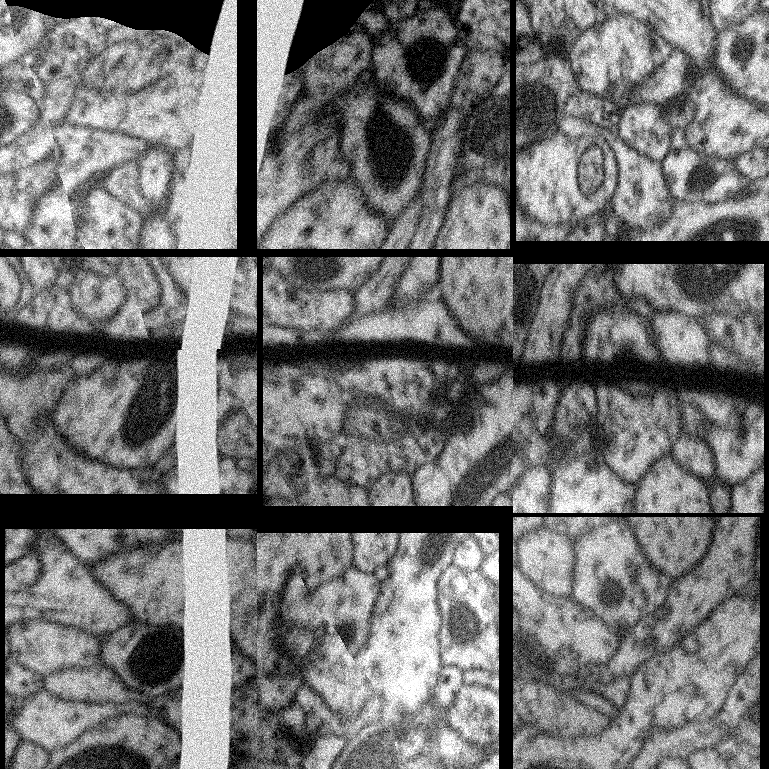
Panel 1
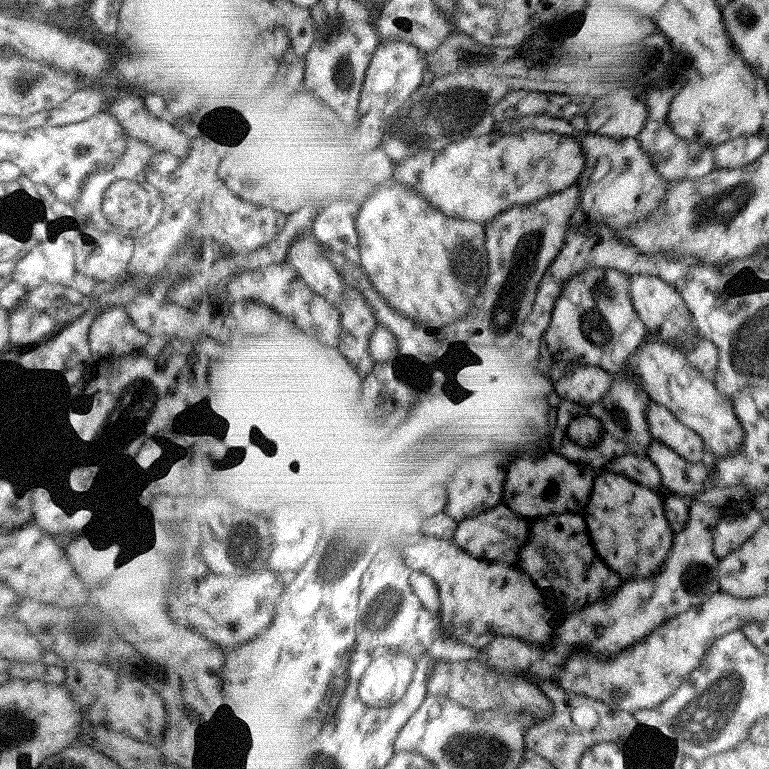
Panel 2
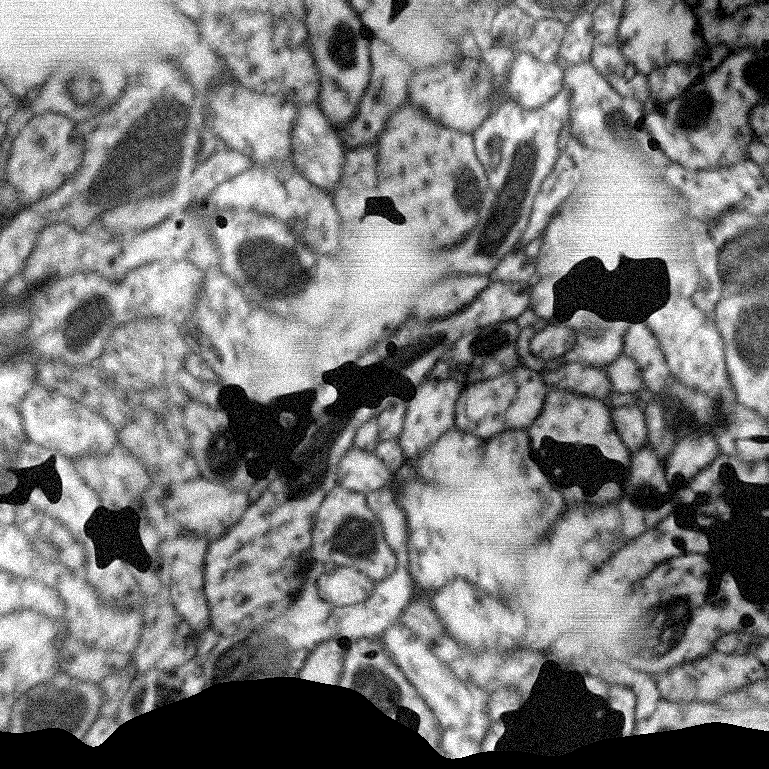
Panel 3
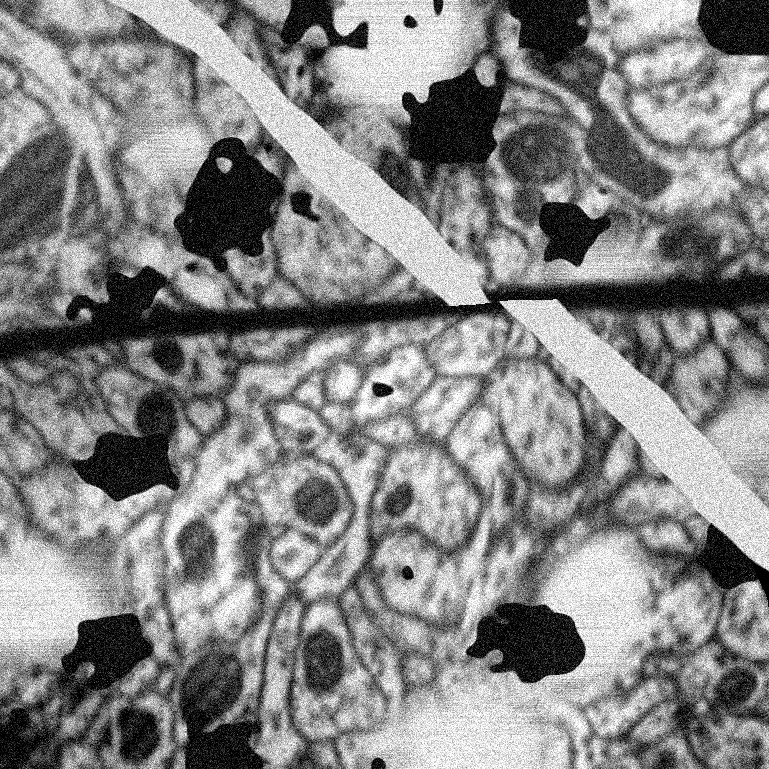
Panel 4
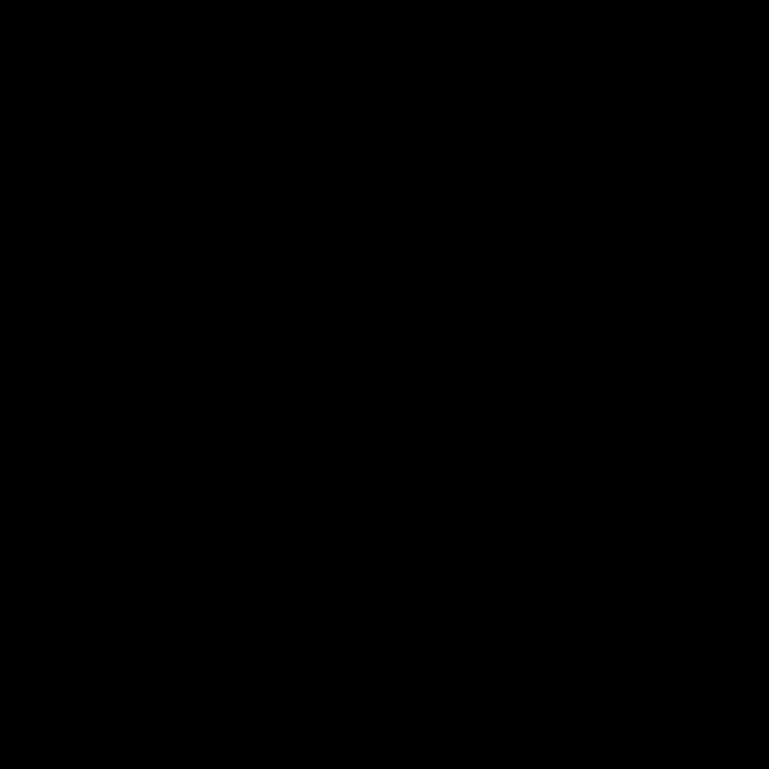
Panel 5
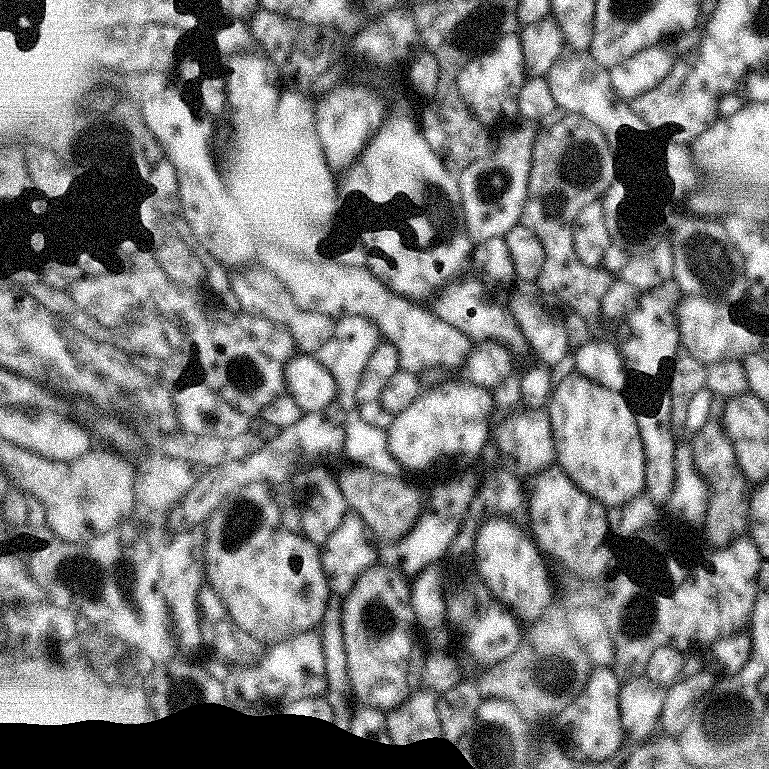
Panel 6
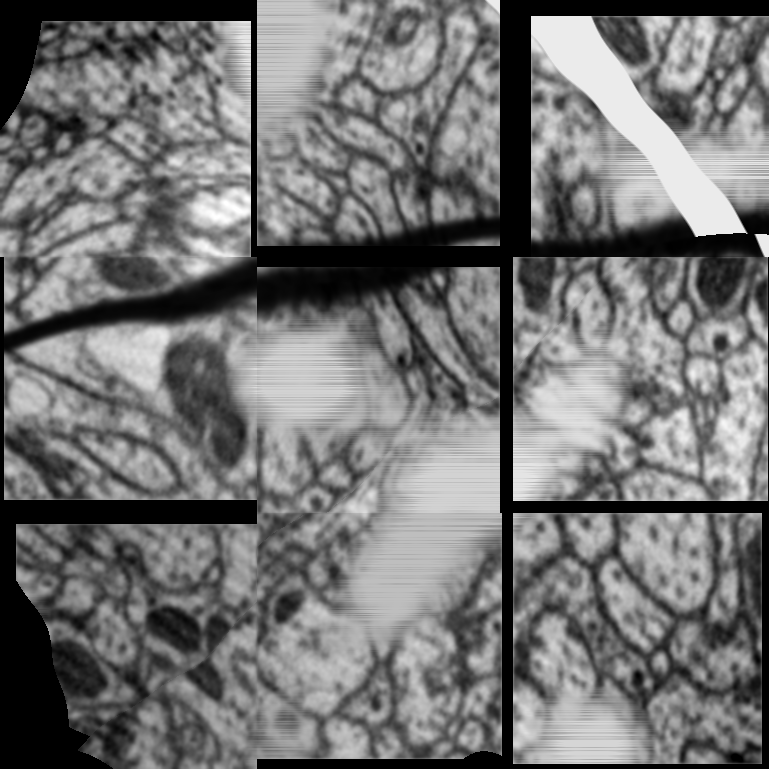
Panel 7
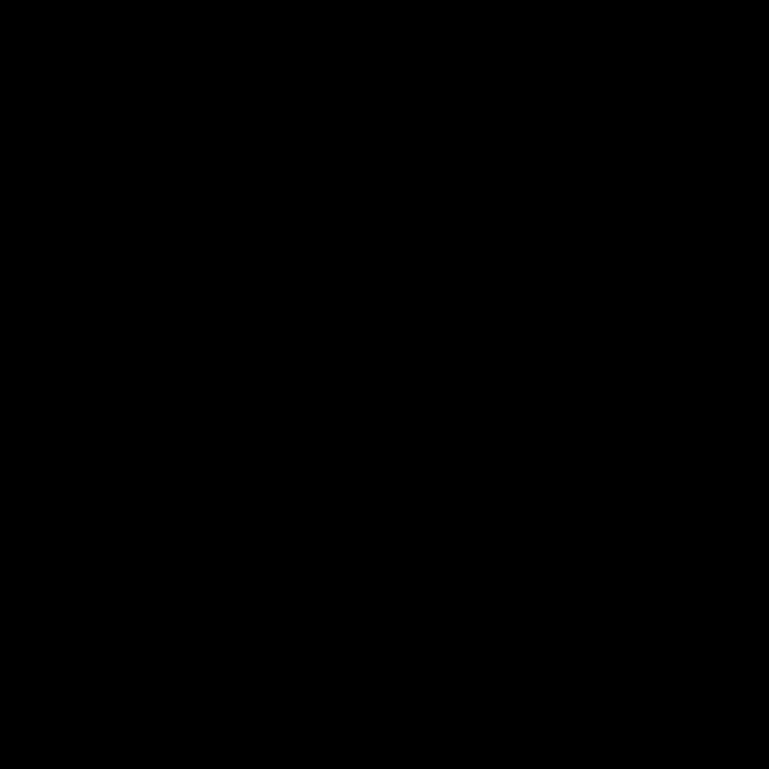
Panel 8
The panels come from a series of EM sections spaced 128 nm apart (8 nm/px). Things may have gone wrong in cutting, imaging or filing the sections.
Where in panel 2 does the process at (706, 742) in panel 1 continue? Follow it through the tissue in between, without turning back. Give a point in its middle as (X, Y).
(578, 721)

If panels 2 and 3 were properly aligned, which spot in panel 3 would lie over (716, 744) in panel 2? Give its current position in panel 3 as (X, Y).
(675, 648)

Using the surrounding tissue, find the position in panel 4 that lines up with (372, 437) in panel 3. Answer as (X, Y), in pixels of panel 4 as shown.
(318, 398)

